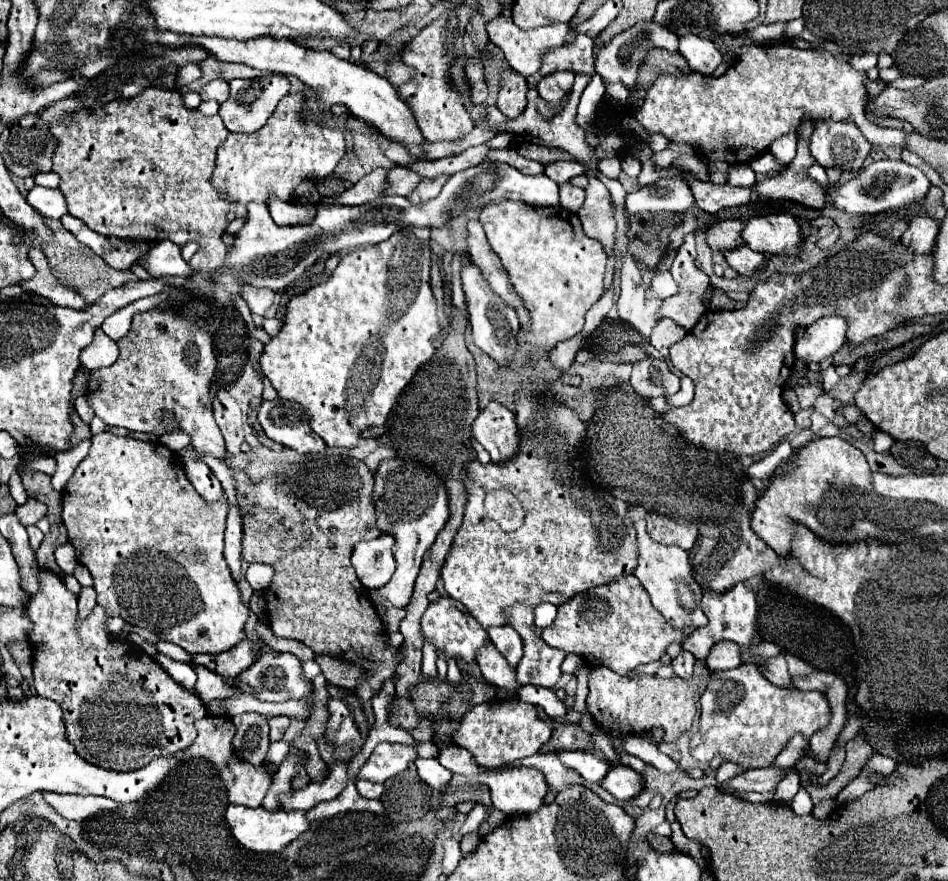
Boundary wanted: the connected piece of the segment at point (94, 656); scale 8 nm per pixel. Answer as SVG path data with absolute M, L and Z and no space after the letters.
M39 569L37 579L41 591L31 595L29 605L25 607L33 623L29 647L33 653L35 689L41 697L53 699L61 705L67 739L75 751L93 765L115 771L133 771L145 767L153 757L173 755L187 749L197 737L193 723L207 715L203 701L195 693L185 691L179 683L175 683L169 673L135 643L129 639L119 639L117 643L105 625L109 615L101 605L97 605L97 611L79 621L77 595L63 585L63 579L47 569Z

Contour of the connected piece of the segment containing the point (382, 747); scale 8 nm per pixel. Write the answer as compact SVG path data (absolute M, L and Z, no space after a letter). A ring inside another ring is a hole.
M380 743L373 749L365 765L353 775L353 781L367 779L373 783L385 783L393 775L405 771L407 765L415 759L417 759L417 751L411 745Z

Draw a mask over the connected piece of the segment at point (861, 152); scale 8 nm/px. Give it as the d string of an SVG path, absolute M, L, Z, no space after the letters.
M815 121L815 133L811 137L811 155L825 169L839 169L859 173L863 161L871 153L873 145L861 135L861 131L849 121Z

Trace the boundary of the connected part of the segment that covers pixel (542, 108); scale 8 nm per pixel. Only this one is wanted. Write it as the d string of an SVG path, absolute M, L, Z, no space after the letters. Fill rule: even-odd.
M569 93L563 97L563 101L561 101L559 107L555 107L555 105L551 105L551 103L547 103L545 99L539 97L539 101L537 101L537 111L539 111L539 115L543 115L545 119L553 119L555 115L559 115L559 113L563 111L563 107L565 107L567 101L569 101Z

